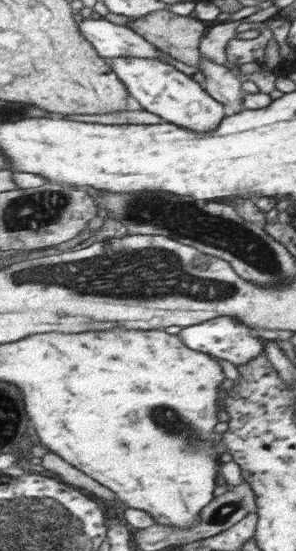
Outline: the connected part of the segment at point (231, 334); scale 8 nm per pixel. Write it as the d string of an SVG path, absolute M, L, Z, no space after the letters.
M233 316L215 318L211 322L201 322L201 324L183 327L177 334L191 346L191 350L199 350L211 356L217 356L223 360L232 362L235 366L247 364L252 358L263 352L265 342L255 332L251 332L245 324L235 322Z

